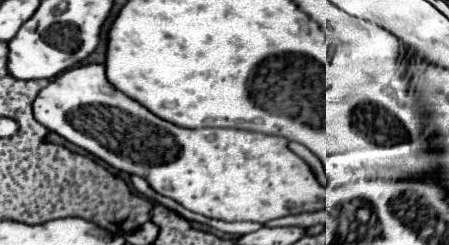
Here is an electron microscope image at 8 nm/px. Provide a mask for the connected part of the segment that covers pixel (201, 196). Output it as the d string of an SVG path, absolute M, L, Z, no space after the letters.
M102 64L78 66L58 74L54 80L50 80L46 88L40 90L32 110L34 118L48 130L84 148L86 152L94 154L116 170L142 176L158 194L168 196L184 208L208 218L218 218L226 222L250 220L264 224L268 220L282 218L288 214L314 212L326 208L324 186L314 176L312 168L288 148L286 138L234 128L178 128L176 124L156 118L142 104L110 86Z

